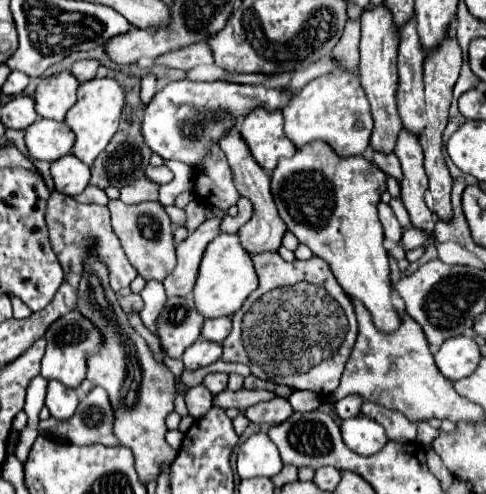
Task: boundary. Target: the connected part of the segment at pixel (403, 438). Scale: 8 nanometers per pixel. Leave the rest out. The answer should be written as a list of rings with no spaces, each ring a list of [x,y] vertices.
[[[364,402],[362,414],[382,424],[386,430],[386,436],[394,442],[414,442],[416,440],[416,424],[406,420],[406,416],[402,416],[400,412],[392,412],[374,402]]]

